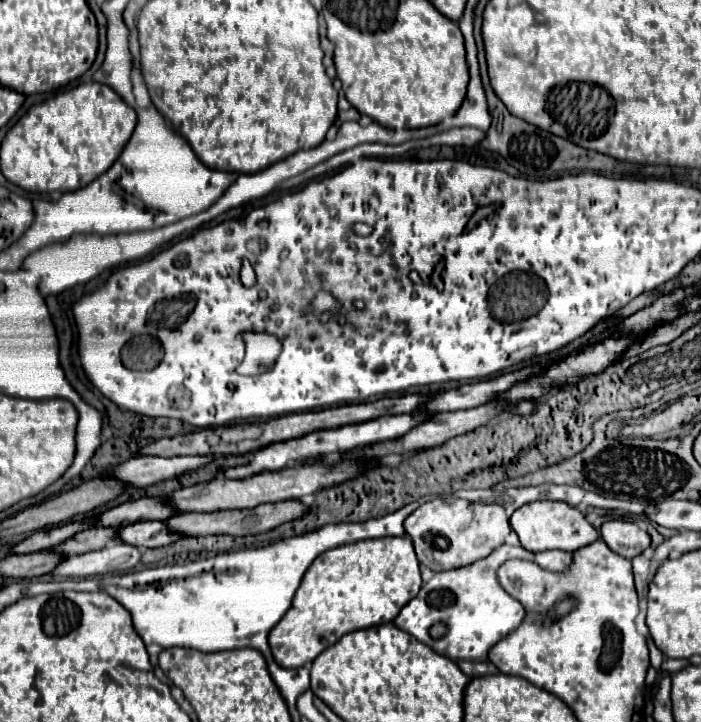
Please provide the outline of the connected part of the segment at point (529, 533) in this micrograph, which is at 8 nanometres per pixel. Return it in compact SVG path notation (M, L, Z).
M534 501L520 509L516 509L510 517L510 525L520 537L520 543L528 551L578 551L586 543L592 543L598 537L598 531L586 521L584 513L572 509L568 503L562 501Z

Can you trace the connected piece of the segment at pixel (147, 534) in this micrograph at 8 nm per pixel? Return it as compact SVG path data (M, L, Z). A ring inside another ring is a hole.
M138 521L126 527L118 527L116 535L122 543L134 547L164 547L180 539L178 535L168 535L168 531L164 531L164 521Z

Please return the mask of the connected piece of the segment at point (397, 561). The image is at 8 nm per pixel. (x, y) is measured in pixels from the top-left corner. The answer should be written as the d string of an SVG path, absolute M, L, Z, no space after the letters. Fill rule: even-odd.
M382 537L382 539L366 539L366 541L356 541L352 545L342 545L336 549L326 551L308 567L304 581L300 583L292 607L288 613L272 627L268 633L268 643L274 655L274 661L280 667L304 667L310 665L326 647L334 645L340 641L342 635L362 629L362 627L372 627L372 625L382 625L390 623L400 609L418 595L422 585L420 579L420 565L414 555L412 541L408 537Z

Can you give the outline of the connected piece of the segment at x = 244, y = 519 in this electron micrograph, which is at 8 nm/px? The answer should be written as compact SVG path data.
M288 501L288 503L268 503L268 505L260 505L256 509L242 509L242 511L220 511L220 513L192 513L192 515L174 515L170 519L166 519L166 527L172 533L178 535L188 535L188 537L200 537L200 535L256 535L256 533L264 533L270 531L286 521L294 521L298 517L302 517L308 511L306 505L296 503L296 501Z

